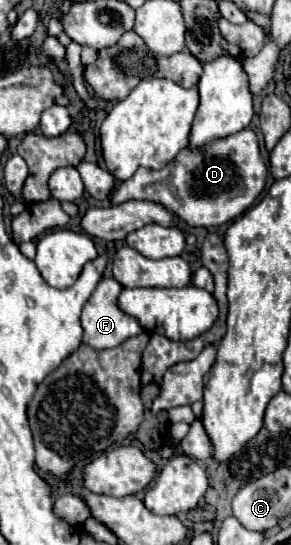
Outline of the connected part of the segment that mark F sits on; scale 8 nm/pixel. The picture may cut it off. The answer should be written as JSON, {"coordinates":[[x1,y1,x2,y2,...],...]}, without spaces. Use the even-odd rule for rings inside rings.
{"coordinates":[[103,277,97,285,97,289,93,291,93,295,89,297,89,301,83,307,81,313,81,325,85,329,83,333,83,343,93,347,93,349,109,349,109,347,117,347,121,345,125,339,143,333,143,327,139,325,139,321,131,315,127,315,125,311,119,309,119,293,123,291,123,285,117,283,113,277]]}

